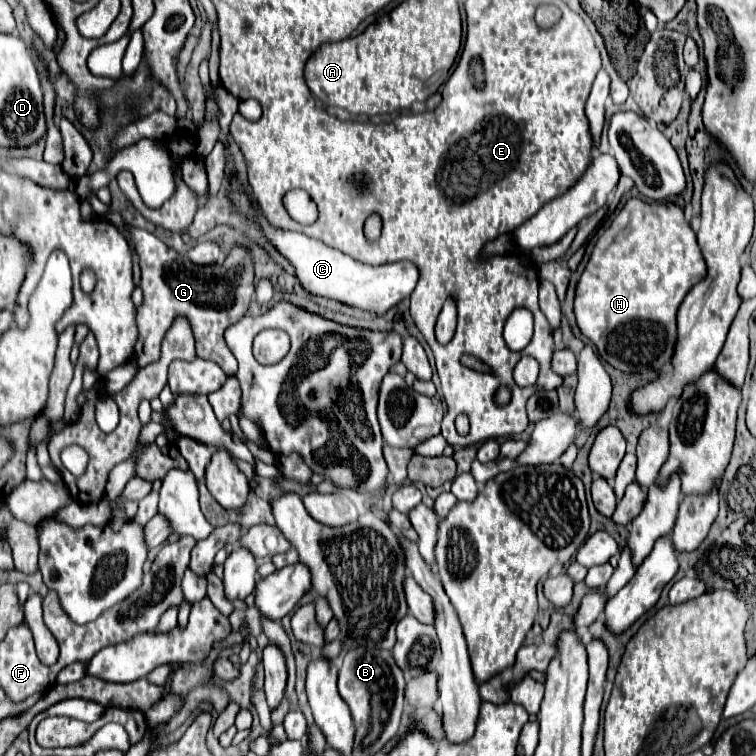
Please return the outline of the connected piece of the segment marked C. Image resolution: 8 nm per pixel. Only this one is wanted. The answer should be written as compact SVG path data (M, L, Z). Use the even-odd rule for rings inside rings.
M231 178L231 190L233 190L233 202L237 204L237 208L247 214L247 216L255 216L255 220L261 224L265 236L275 244L275 248L287 256L291 260L291 264L297 270L297 278L299 282L313 294L325 296L325 298L335 298L339 302L369 310L373 314L385 314L391 306L395 306L397 302L401 302L403 298L407 298L417 280L419 280L419 268L413 262L393 262L393 264L383 264L383 266L369 266L363 262L353 260L351 256L325 246L321 240L309 238L301 232L285 232L285 230L273 230L265 218L261 216L259 208L253 208L247 200L247 196L243 194L243 188L239 184L239 180Z

